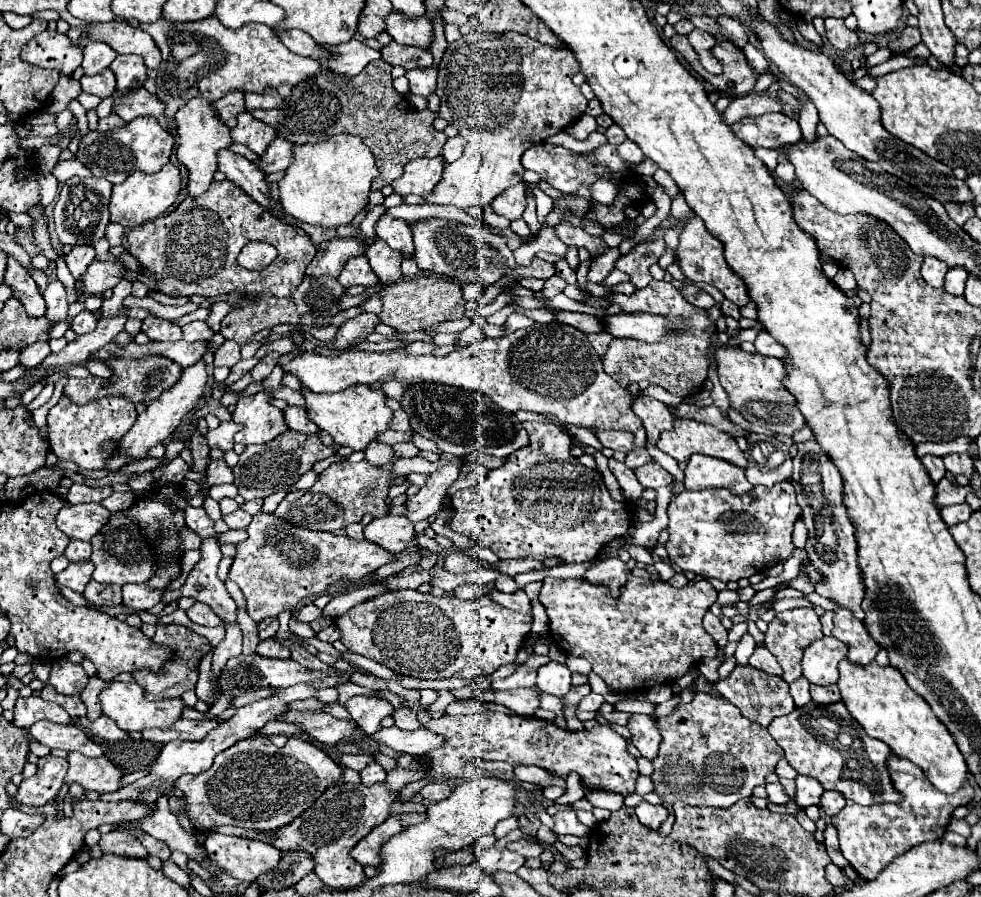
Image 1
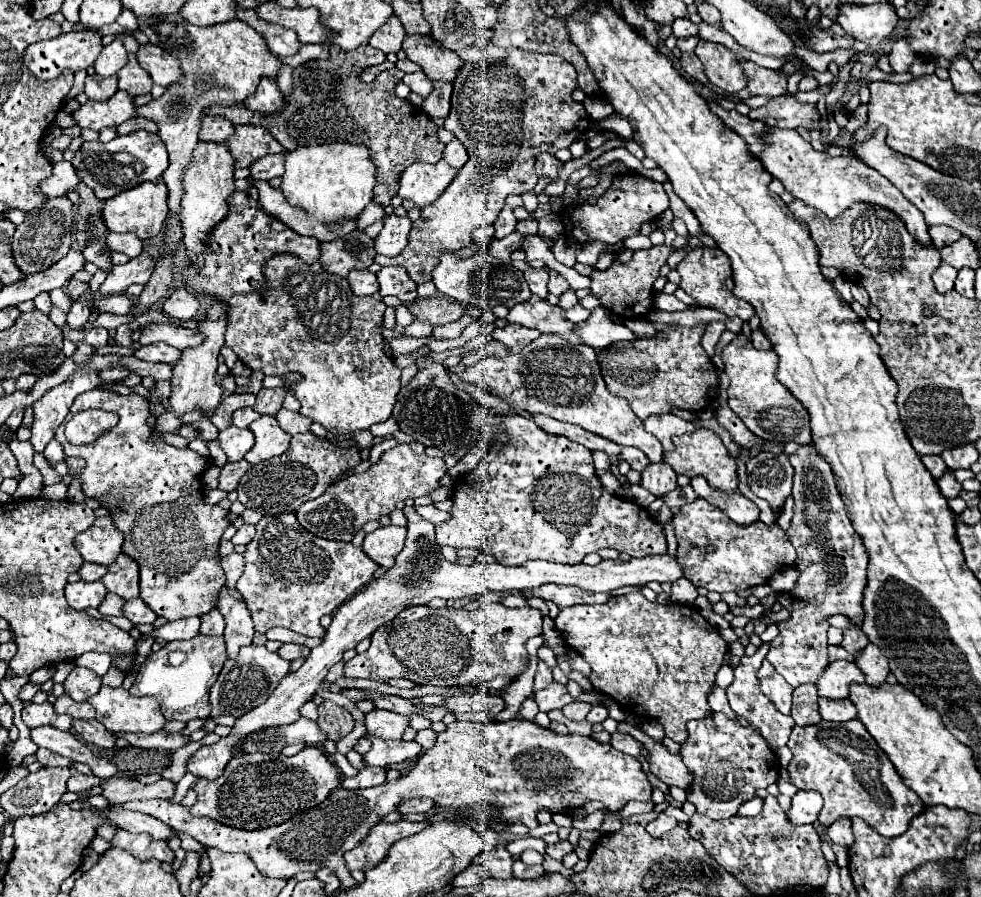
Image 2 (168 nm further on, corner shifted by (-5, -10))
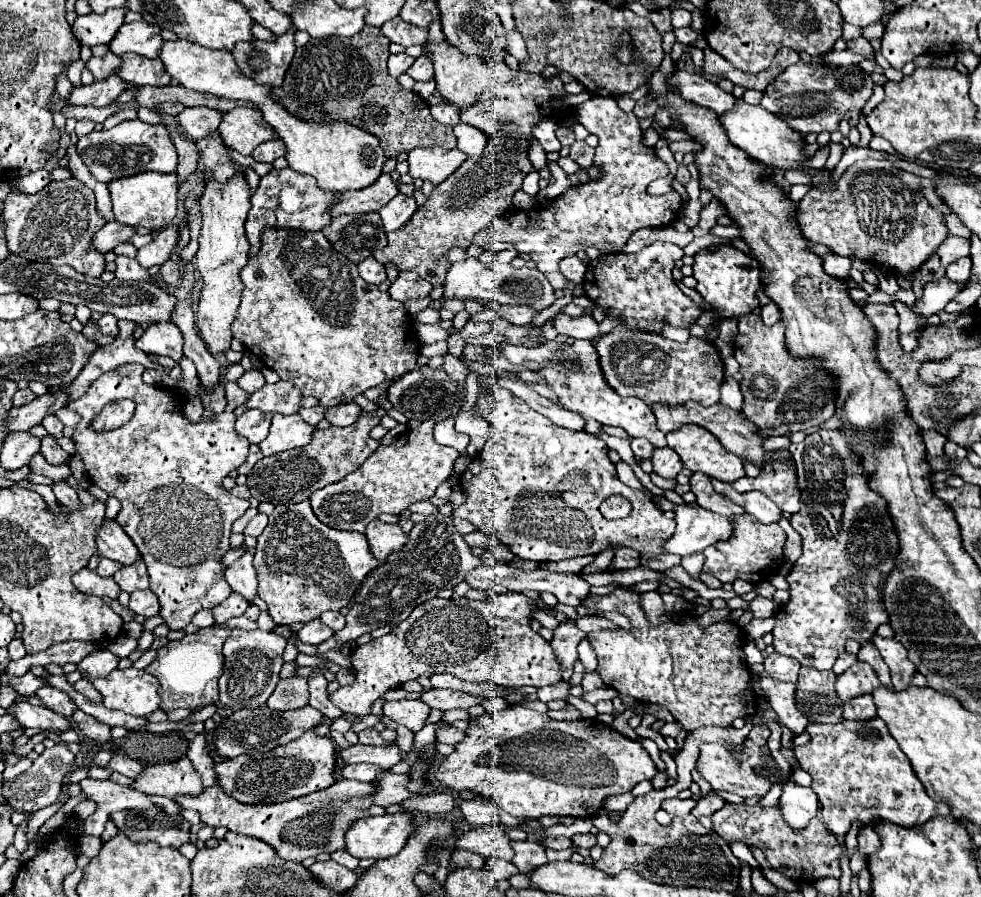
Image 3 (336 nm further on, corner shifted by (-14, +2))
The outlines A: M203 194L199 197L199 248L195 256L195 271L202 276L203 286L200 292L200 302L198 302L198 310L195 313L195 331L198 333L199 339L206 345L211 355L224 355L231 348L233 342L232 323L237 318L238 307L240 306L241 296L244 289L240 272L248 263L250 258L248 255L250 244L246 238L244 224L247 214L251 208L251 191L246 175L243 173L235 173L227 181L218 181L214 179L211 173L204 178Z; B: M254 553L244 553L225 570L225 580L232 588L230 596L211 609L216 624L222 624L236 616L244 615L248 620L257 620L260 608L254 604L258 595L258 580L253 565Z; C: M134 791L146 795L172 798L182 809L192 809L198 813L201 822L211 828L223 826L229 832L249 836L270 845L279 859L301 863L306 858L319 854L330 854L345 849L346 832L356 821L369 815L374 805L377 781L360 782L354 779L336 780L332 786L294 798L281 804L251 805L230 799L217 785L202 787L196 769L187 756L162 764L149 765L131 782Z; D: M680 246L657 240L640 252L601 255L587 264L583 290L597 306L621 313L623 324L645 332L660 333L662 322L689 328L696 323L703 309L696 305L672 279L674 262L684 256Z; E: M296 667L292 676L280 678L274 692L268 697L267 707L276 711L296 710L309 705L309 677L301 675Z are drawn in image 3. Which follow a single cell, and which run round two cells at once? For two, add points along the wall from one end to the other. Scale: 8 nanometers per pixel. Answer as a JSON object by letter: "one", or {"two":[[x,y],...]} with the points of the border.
{"A":"one","B":{"two":[[233,590],[246,601],[247,607],[243,614]]},"C":{"two":[[203,787],[197,793],[179,793],[173,799]]},"D":"one","E":"one"}

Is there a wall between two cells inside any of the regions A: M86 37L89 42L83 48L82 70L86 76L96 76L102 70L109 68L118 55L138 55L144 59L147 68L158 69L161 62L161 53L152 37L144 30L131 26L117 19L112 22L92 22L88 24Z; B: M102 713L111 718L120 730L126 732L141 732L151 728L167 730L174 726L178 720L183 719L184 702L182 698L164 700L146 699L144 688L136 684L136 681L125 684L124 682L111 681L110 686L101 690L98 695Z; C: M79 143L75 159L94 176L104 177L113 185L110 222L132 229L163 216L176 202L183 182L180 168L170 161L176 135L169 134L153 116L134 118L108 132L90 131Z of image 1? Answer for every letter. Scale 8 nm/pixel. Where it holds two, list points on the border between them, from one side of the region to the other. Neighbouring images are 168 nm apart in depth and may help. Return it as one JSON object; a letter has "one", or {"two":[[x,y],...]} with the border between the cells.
{"A":{"two":[[89,42],[101,40],[119,54]]},"B":"one","C":{"two":[[169,161],[155,172],[133,171],[122,181],[113,185]]}}

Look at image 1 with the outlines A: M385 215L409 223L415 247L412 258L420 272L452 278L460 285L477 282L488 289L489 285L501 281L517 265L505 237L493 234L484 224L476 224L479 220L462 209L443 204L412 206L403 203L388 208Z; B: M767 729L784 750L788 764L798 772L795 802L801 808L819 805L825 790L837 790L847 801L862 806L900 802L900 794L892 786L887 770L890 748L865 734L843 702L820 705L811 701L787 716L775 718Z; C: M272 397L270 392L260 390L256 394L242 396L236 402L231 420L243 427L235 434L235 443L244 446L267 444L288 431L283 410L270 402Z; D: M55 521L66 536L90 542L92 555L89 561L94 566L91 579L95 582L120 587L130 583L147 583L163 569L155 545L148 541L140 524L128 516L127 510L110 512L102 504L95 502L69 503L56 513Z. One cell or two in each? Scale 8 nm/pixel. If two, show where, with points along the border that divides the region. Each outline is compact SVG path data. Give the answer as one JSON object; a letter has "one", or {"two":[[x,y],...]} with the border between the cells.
{"A":{"two":[[409,223],[413,220],[437,216],[457,220],[461,223],[479,225]]},"B":{"two":[[798,775],[812,776],[824,790]]},"C":"one","D":{"two":[[111,512],[105,523],[89,541]]}}

